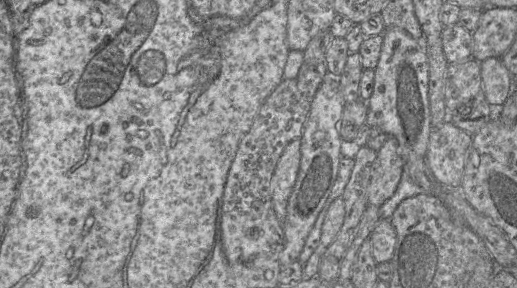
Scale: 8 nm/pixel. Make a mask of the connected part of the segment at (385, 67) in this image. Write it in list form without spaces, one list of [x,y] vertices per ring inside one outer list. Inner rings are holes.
[[[400,28],[385,29],[380,58],[375,70],[374,90],[366,101],[368,113],[366,123],[379,127],[388,136],[397,139],[400,155],[406,163],[416,157],[425,157],[429,136],[432,130],[430,104],[428,97],[429,63],[423,40],[416,40]]]

